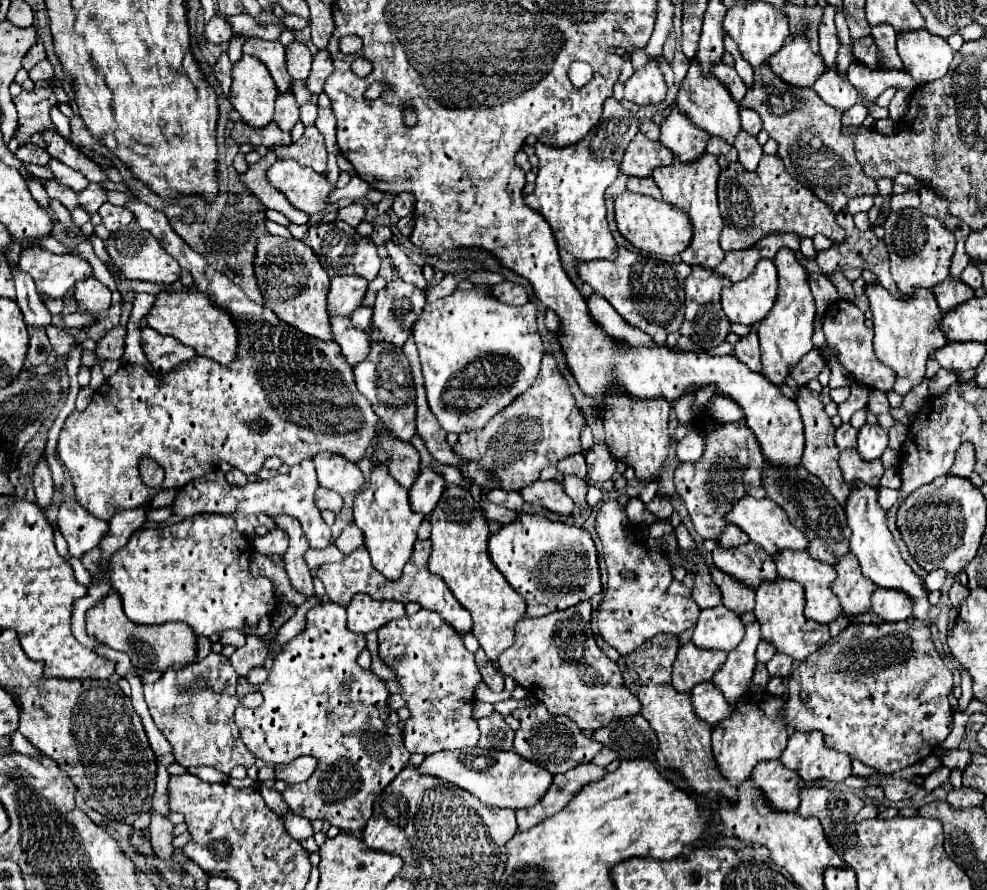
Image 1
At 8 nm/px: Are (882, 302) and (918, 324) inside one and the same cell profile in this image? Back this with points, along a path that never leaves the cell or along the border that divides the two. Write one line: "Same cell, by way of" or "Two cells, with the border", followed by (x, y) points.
Same cell, by way of (896, 325)

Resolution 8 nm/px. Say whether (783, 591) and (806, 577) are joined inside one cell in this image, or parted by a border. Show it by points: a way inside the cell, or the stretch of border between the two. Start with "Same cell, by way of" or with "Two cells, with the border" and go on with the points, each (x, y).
Two cells, with the border (779, 579), (793, 580), (800, 584), (804, 588), (804, 614), (806, 618), (823, 625), (828, 625)

